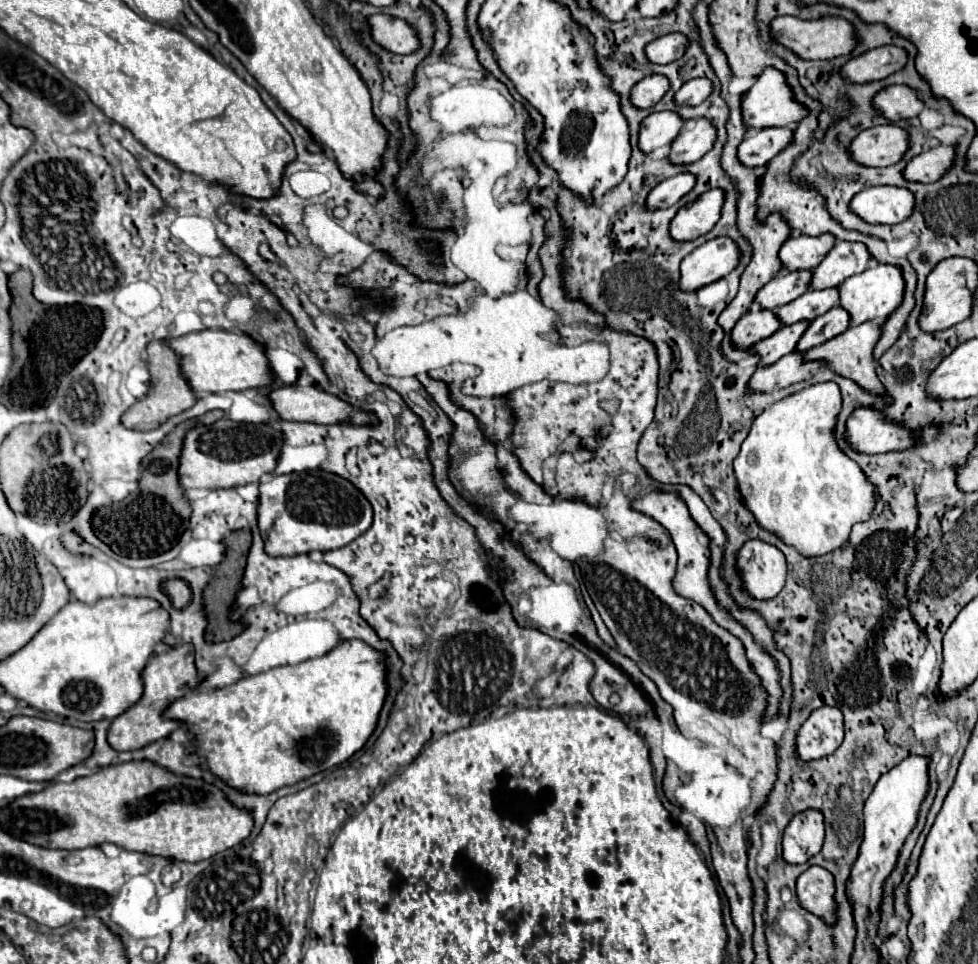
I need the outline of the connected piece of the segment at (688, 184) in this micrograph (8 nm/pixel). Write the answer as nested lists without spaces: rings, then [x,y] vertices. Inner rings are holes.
[[[678,174],[674,178],[668,178],[660,182],[646,198],[646,208],[648,210],[660,210],[660,208],[670,208],[676,204],[684,194],[688,194],[694,186],[694,176],[692,174]]]

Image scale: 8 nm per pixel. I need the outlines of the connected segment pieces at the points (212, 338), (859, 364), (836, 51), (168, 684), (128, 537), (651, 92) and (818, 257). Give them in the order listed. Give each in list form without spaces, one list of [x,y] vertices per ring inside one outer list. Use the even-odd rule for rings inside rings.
[[[200,330],[166,340],[168,348],[178,356],[180,374],[194,392],[226,392],[268,386],[274,382],[266,354],[240,332],[228,330]]]
[[[864,322],[860,326],[850,326],[846,332],[842,332],[840,336],[808,350],[802,358],[804,362],[812,362],[812,360],[822,360],[824,364],[828,364],[836,374],[844,376],[844,378],[850,378],[854,380],[860,388],[864,388],[868,394],[876,394],[876,396],[882,396],[886,400],[886,404],[892,404],[892,398],[886,396],[886,390],[882,386],[882,382],[878,380],[876,376],[876,370],[874,370],[874,358],[872,358],[872,348],[874,348],[874,342],[878,342],[878,334],[880,334],[882,326],[876,324],[876,322]]]
[[[778,16],[770,22],[770,38],[776,44],[792,50],[802,60],[830,60],[836,56],[850,54],[856,46],[854,26],[842,18],[820,18],[820,20],[800,20],[794,16]]]
[[[182,644],[182,646],[178,646],[178,648],[174,648],[166,654],[154,656],[142,670],[142,684],[144,684],[142,698],[110,722],[110,730],[108,730],[110,748],[114,748],[118,752],[138,750],[138,748],[144,748],[150,742],[166,738],[180,724],[174,722],[174,720],[166,720],[162,716],[162,712],[166,710],[166,706],[170,706],[180,696],[184,696],[186,692],[192,692],[198,686],[198,682],[200,682],[200,678],[196,674],[192,646]]]
[[[194,420],[178,424],[166,438],[142,460],[140,474],[140,496],[132,496],[132,500],[118,502],[112,506],[100,506],[92,516],[94,534],[112,548],[112,552],[120,556],[154,556],[170,550],[180,534],[186,530],[186,522],[190,518],[190,504],[184,498],[182,486],[178,482],[178,454],[182,448],[184,432],[194,426]]]
[[[654,74],[654,76],[646,76],[644,80],[640,80],[632,90],[630,90],[630,102],[632,106],[644,110],[644,108],[652,108],[670,88],[668,80]]]
[[[800,234],[788,238],[782,244],[778,258],[782,262],[782,268],[786,268],[788,272],[814,270],[832,246],[834,238],[830,238],[830,234],[822,234],[822,238],[806,238],[804,234]]]

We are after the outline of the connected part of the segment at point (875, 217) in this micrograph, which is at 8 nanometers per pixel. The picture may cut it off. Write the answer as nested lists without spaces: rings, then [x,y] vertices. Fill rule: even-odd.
[[[874,186],[858,192],[848,208],[868,224],[898,224],[910,216],[914,194],[906,188]]]

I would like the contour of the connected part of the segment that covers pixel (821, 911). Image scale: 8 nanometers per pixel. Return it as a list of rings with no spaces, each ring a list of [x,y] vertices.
[[[810,866],[802,872],[796,882],[796,892],[806,910],[818,914],[824,922],[834,922],[834,878],[826,868]]]

